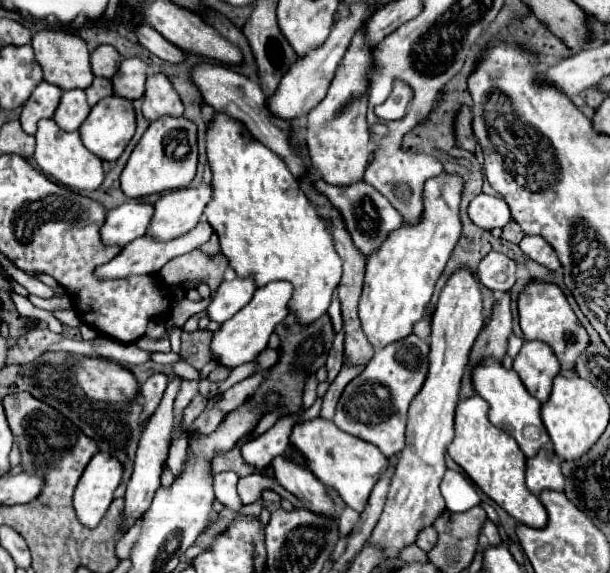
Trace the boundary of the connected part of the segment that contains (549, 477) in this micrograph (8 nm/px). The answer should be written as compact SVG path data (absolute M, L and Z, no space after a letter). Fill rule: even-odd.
M543 446L533 458L527 458L527 488L535 496L549 488L561 492L565 488L565 480L561 474L561 462L557 454L549 448Z

